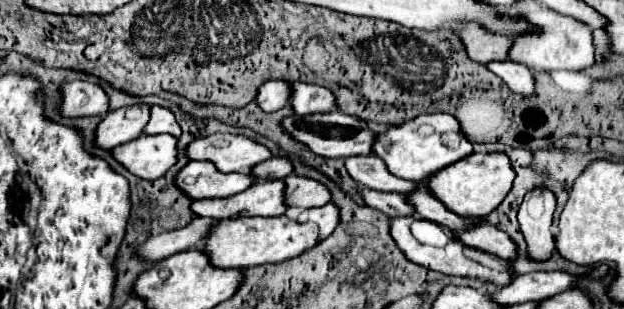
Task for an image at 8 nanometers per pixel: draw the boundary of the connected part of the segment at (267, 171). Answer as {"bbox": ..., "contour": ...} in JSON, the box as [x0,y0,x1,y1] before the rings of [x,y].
{"bbox":[252,156,294,178],"contour":[[[274,156],[262,164],[258,164],[258,168],[252,170],[254,176],[258,178],[286,178],[288,174],[294,172],[292,160],[288,156]]]}

